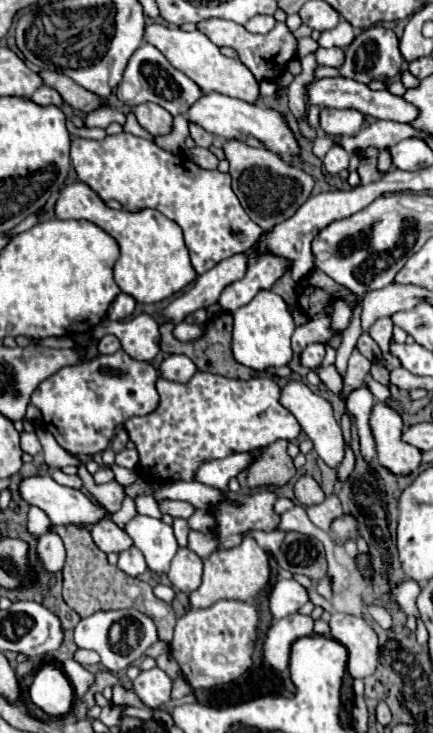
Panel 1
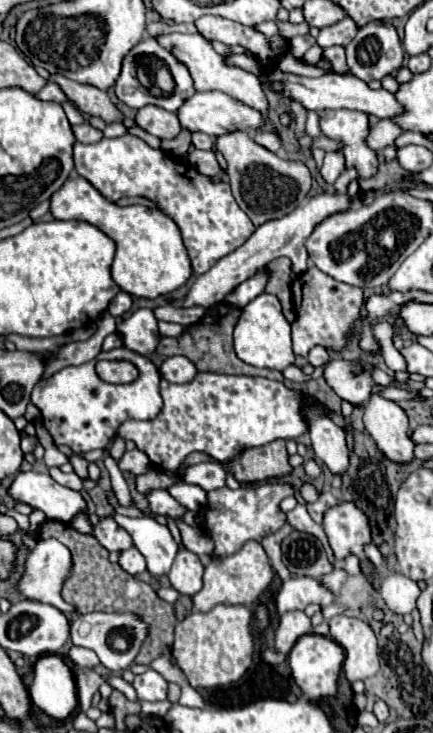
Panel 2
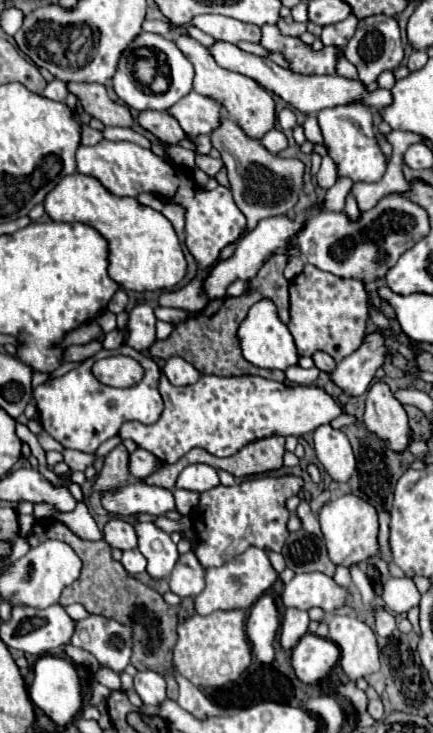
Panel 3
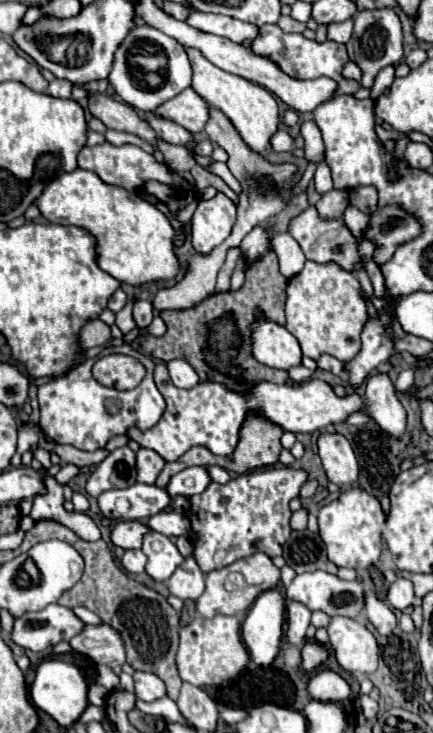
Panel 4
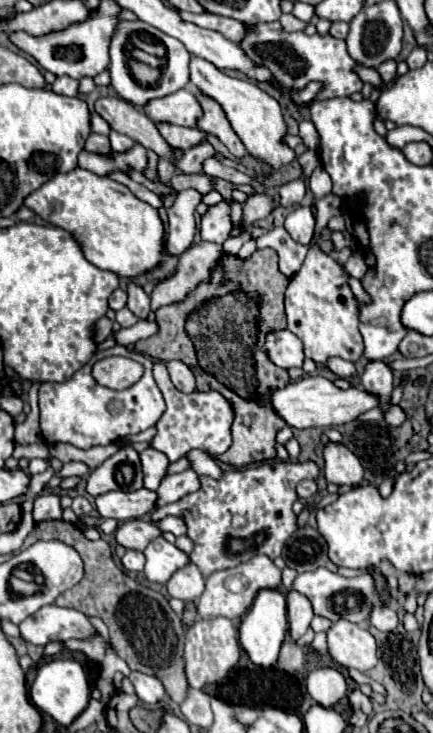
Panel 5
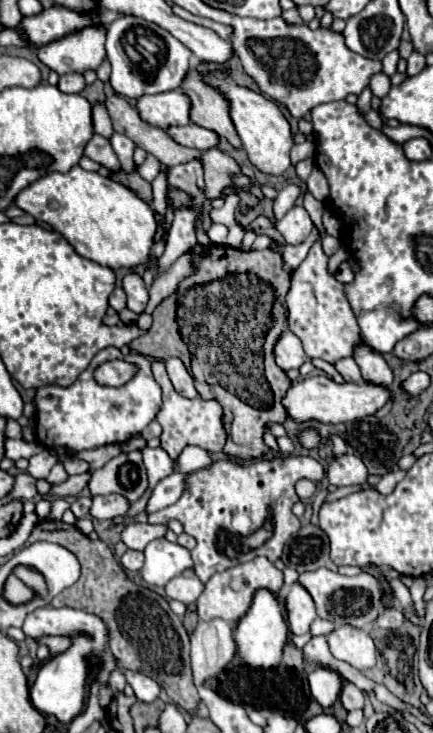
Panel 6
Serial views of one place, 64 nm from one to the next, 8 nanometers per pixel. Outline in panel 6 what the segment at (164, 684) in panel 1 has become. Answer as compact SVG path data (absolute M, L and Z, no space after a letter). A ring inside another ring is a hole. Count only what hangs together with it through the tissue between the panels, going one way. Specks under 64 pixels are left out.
M124 670L124 676L140 702L154 702L158 698L160 686L150 676L146 676L142 672L132 672L132 670Z

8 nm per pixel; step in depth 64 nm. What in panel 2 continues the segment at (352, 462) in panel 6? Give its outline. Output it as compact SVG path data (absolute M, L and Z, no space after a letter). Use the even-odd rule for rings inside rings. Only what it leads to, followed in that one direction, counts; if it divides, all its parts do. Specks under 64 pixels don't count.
M310 398L304 402L304 416L310 424L310 438L316 458L322 460L332 474L344 476L350 466L350 450L346 446L344 430L324 416L322 408L312 406Z

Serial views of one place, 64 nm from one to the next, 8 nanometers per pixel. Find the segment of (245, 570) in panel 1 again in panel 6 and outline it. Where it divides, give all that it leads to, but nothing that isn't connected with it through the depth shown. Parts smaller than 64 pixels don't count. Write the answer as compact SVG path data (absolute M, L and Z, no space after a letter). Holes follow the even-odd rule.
M258 556L250 562L238 564L234 568L228 568L224 572L218 572L216 576L212 576L202 592L202 596L198 598L196 606L198 606L198 616L202 620L214 620L214 618L222 618L230 624L236 624L250 608L252 604L252 596L258 588L266 588L272 594L278 594L282 590L282 570L278 570L268 558Z

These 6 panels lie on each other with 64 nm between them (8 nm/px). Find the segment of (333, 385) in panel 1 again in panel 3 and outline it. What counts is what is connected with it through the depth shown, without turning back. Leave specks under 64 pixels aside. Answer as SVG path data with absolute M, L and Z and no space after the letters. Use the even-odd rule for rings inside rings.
M372 332L364 338L362 346L354 354L338 362L336 370L330 376L338 388L352 396L360 396L368 392L374 380L374 372L384 364L386 354L388 350L384 346L384 336L380 332Z

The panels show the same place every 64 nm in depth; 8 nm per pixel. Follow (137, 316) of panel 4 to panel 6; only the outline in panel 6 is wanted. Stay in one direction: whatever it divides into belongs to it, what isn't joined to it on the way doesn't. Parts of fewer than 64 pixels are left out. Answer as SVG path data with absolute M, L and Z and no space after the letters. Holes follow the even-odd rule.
M128 272L126 278L122 280L122 288L128 296L128 308L136 314L142 314L146 302L148 302L148 292L146 292L146 286L144 286L144 280L138 272Z

